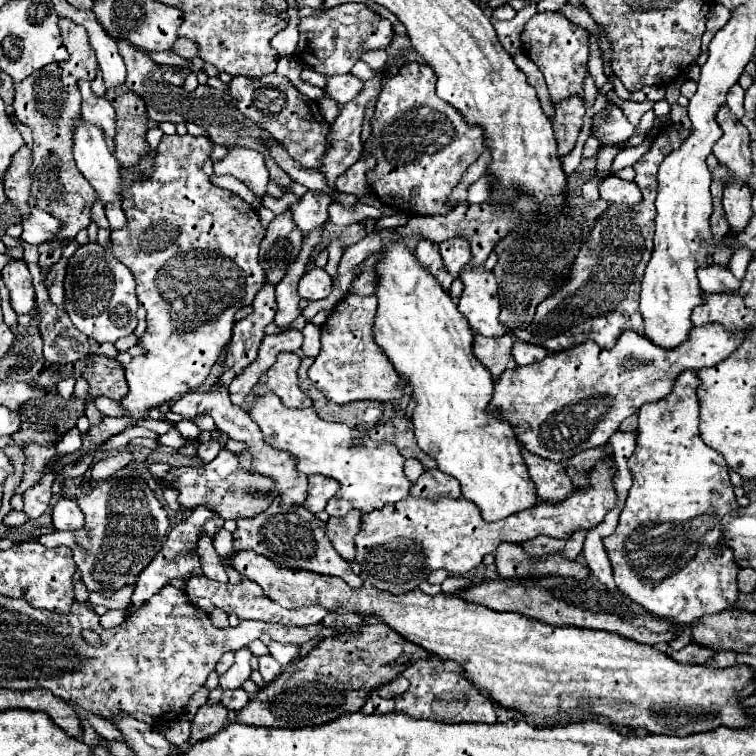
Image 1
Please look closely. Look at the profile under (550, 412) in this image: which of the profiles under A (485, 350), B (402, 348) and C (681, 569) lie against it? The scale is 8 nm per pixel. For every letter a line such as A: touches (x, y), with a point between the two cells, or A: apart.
A: touches (505, 372)
B: touches (502, 416)
C: touches (668, 392)

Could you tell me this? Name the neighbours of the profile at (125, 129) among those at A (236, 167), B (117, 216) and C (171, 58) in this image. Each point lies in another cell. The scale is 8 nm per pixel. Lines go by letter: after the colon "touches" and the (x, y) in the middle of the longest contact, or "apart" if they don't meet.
A: apart
B: apart
C: apart

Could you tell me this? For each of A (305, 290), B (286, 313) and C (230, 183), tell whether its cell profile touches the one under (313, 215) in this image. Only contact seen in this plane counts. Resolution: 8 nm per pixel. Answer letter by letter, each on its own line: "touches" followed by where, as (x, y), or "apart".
A: apart
B: touches (313, 231)
C: apart

